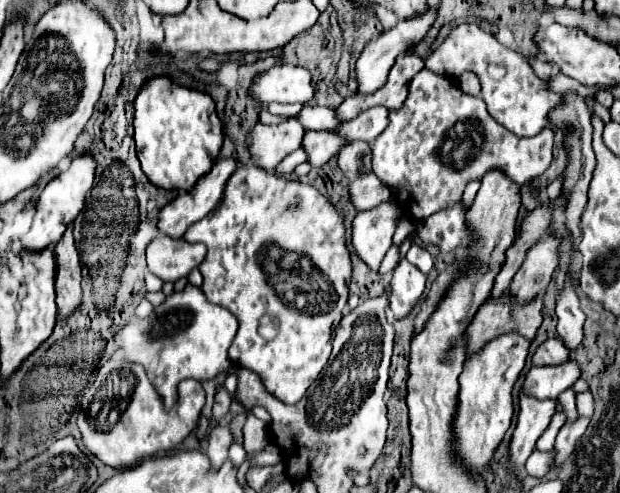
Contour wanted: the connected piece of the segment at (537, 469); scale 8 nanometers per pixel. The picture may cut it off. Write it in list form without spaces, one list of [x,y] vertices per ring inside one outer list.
[[[535,449],[531,453],[531,457],[529,457],[529,461],[525,463],[527,473],[533,475],[533,477],[543,477],[545,473],[549,473],[555,467],[553,453],[557,453],[557,451],[555,449],[551,449],[551,451],[539,451],[539,449]]]

